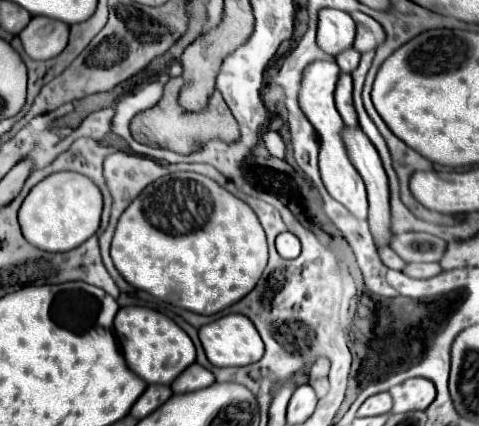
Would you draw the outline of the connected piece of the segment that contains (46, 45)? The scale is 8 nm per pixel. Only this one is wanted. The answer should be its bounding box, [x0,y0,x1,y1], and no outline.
[18,16,68,60]

